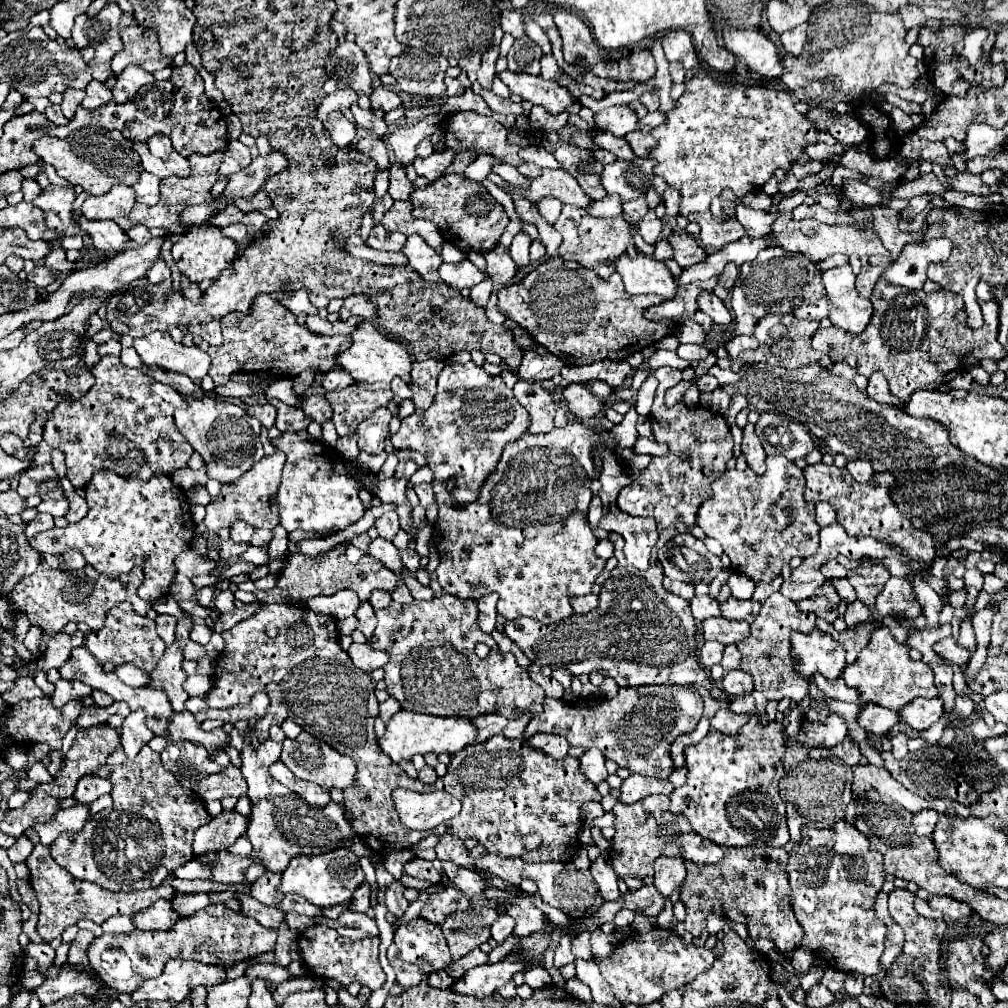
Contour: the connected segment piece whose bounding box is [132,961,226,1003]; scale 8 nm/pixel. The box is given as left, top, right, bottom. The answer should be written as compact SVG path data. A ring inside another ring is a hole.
M168 961L160 977L144 981L144 985L132 993L136 1003L140 1001L184 1001L192 987L212 987L226 979L226 971L214 965L200 965L198 961Z

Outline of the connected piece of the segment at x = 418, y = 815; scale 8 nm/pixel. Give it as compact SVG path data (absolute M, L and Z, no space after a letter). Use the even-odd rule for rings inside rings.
M408 789L392 791L396 813L408 829L430 831L460 813L460 801L444 791L414 793Z

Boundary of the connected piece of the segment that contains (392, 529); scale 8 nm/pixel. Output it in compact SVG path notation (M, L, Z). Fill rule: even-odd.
M386 511L380 519L376 519L374 525L378 529L378 535L384 539L394 539L394 535L400 531L400 523L394 511Z

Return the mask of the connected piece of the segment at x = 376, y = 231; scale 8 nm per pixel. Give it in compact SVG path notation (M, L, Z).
M376 225L366 241L372 249L378 249L378 251L402 251L406 239L402 233L396 233L396 231L386 231L382 225Z

